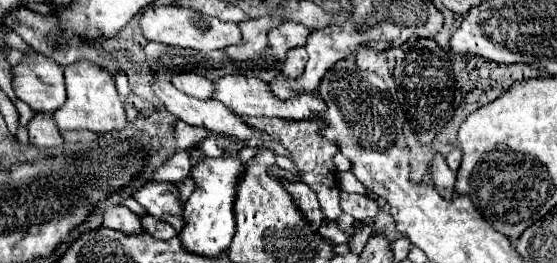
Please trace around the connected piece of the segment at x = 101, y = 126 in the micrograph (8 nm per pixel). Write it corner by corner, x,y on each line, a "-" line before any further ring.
88,60
74,62
64,68
66,78
66,102
62,108
54,112
54,122
60,130
92,130
92,132
110,132
110,130
122,130
126,126
126,114
124,104
116,92
114,78
110,72
100,70

